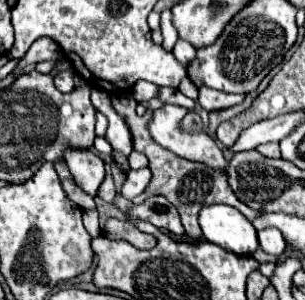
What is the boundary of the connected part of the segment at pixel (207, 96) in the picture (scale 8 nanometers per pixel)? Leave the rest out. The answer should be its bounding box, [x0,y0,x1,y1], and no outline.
[198,87,244,111]

